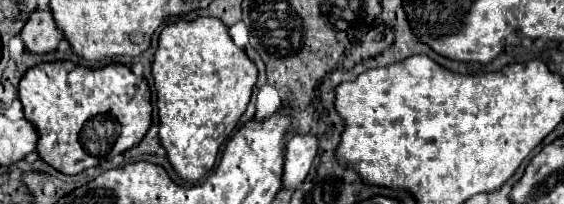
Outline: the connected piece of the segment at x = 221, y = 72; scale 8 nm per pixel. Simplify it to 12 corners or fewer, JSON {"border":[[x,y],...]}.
{"border":[[216,17],[162,29],[160,145],[180,179],[214,165],[256,85]]}

